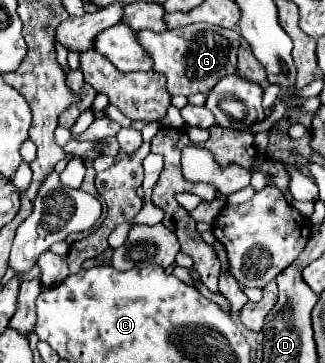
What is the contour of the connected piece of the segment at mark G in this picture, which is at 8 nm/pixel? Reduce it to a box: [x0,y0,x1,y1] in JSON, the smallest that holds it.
[137,23,239,95]

